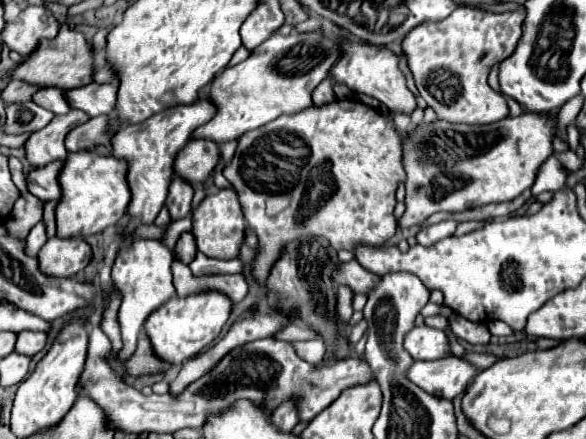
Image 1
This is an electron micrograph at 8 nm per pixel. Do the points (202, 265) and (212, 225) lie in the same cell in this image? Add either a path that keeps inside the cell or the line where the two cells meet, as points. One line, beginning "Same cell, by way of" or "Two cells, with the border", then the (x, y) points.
Two cells, with the border (197, 251), (201, 251), (204, 255), (207, 255), (208, 257), (215, 257), (216, 259), (238, 258)

